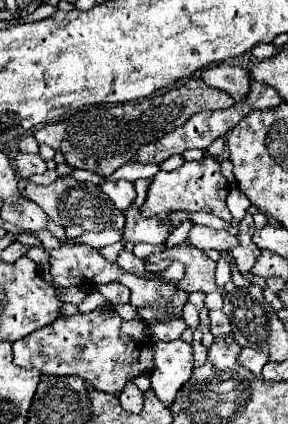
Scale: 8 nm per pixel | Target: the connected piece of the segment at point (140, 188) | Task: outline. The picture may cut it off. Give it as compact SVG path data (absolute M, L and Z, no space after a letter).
M139 179L135 181L134 186L137 192L137 197L134 200L133 204L130 206L130 208L140 208L145 202L149 182L145 179Z

